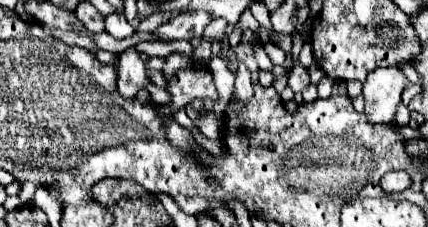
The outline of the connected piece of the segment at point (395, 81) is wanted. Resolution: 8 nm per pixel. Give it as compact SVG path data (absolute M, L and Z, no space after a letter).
M397 67L375 69L363 83L365 117L369 123L391 123L395 109L401 101L401 93L407 85L407 77Z

